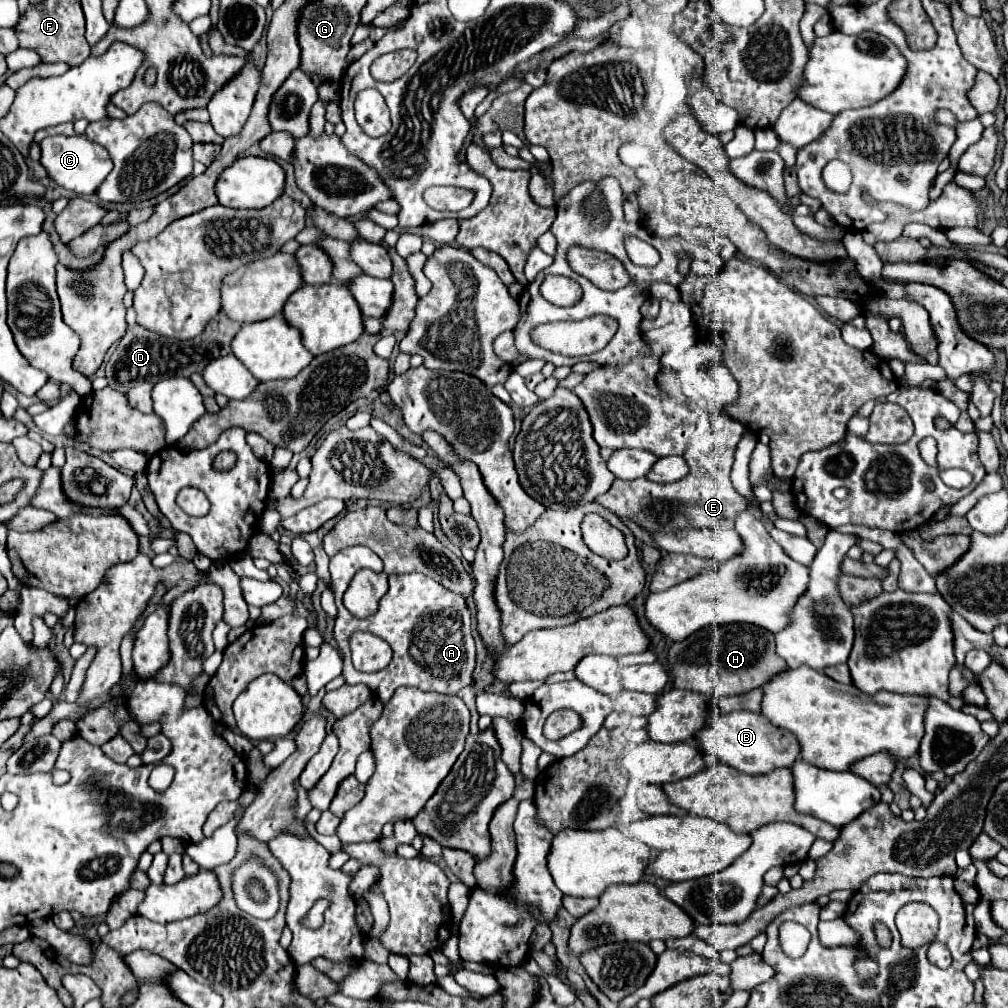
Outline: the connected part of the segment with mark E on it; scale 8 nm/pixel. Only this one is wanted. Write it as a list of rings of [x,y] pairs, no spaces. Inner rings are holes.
[[[710,414],[712,432],[690,442],[686,450],[686,462],[690,466],[688,476],[672,484],[656,484],[648,478],[636,480],[614,480],[612,488],[598,496],[596,502],[612,510],[620,518],[634,520],[648,532],[678,532],[682,528],[734,528],[738,512],[746,508],[746,500],[734,490],[730,470],[734,462],[734,450],[742,432],[746,430],[740,422],[730,416]],[[728,422],[728,426],[718,426]]]

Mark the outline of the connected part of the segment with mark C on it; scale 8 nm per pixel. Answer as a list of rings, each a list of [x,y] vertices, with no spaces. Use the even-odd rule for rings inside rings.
[[[50,136],[42,140],[40,148],[42,148],[40,164],[48,170],[48,176],[56,184],[80,196],[92,196],[98,190],[98,186],[104,182],[104,178],[112,172],[112,160],[108,150],[88,140],[86,136]]]

